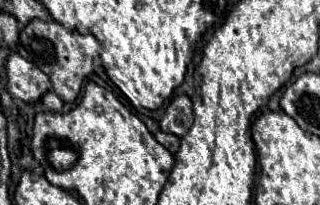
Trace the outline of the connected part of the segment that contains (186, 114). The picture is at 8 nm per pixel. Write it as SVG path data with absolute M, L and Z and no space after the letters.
M186 95L174 97L166 109L166 115L160 121L160 129L164 133L172 133L176 137L184 137L194 121L192 101Z

